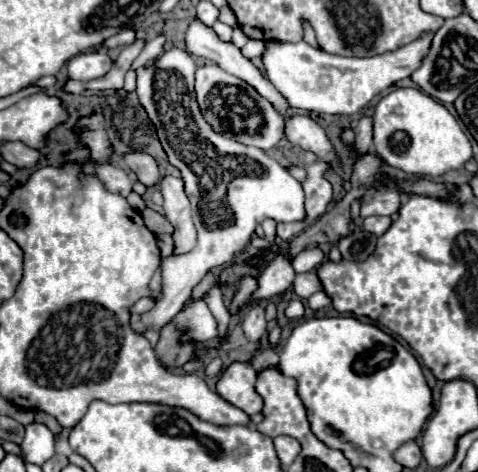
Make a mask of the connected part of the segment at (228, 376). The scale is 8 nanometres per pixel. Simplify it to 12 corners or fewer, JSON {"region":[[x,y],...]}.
{"region":[[232,363],[218,379],[218,395],[248,415],[262,411],[250,363]]}

